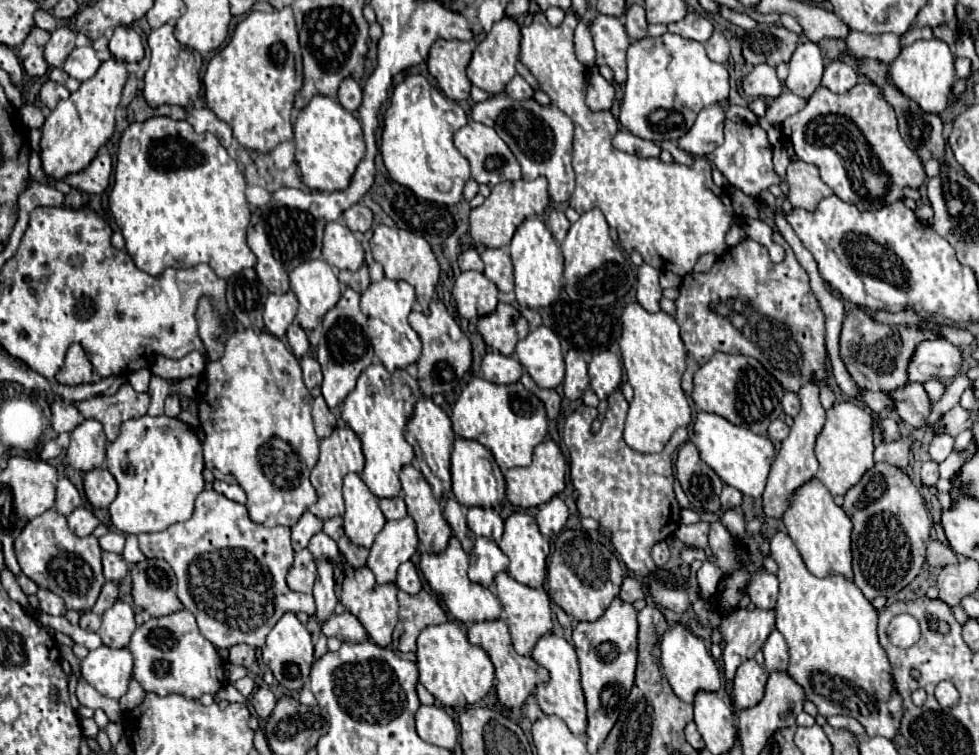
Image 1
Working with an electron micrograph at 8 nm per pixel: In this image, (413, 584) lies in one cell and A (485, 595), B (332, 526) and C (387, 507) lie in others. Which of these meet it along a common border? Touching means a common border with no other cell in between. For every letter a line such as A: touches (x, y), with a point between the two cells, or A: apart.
A: touches (420, 575)
B: apart
C: apart

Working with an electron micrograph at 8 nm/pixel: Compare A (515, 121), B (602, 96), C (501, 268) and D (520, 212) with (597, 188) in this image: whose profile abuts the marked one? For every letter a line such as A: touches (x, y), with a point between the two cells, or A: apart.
A: touches (571, 147)
B: touches (588, 106)
C: apart
D: apart

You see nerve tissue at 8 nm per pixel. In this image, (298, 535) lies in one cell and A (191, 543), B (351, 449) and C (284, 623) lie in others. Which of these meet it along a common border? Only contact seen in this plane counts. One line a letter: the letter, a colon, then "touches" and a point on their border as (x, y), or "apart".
A: touches (290, 539)
B: touches (316, 515)
C: apart

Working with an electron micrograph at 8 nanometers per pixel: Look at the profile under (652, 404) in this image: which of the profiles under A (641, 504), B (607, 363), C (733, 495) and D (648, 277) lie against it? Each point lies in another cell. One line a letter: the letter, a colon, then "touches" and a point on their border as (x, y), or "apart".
A: touches (643, 452)
B: touches (622, 367)
C: apart
D: touches (644, 308)

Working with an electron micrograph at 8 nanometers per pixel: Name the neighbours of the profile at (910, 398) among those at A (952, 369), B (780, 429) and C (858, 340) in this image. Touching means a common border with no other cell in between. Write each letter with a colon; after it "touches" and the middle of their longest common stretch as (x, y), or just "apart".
A: touches (917, 382)
B: apart
C: touches (898, 388)

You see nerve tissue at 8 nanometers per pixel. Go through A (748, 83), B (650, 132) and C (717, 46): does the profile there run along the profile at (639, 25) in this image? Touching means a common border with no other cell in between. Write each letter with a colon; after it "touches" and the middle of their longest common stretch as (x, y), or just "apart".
A: apart
B: touches (639, 38)
C: apart

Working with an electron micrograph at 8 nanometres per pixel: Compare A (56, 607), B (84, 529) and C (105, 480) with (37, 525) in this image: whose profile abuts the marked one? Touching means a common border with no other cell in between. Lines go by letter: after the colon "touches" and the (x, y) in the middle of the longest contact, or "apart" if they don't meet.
A: touches (57, 595)
B: touches (74, 532)
C: apart

